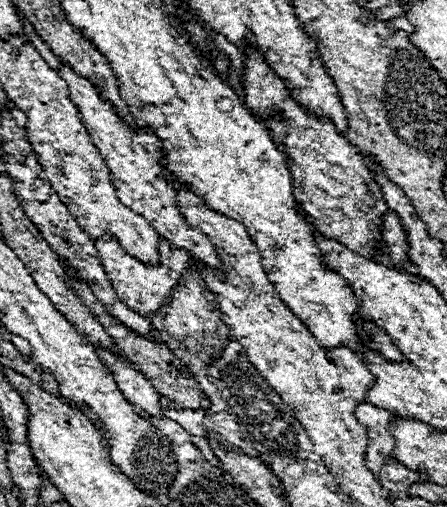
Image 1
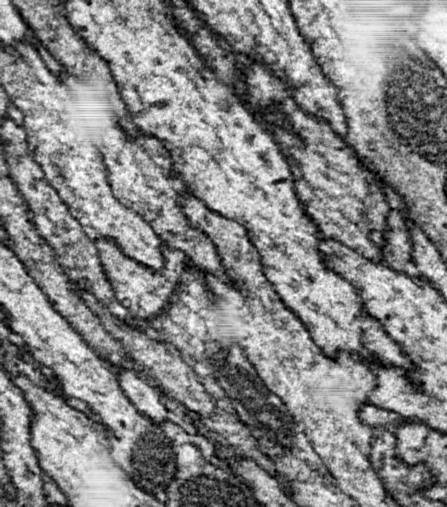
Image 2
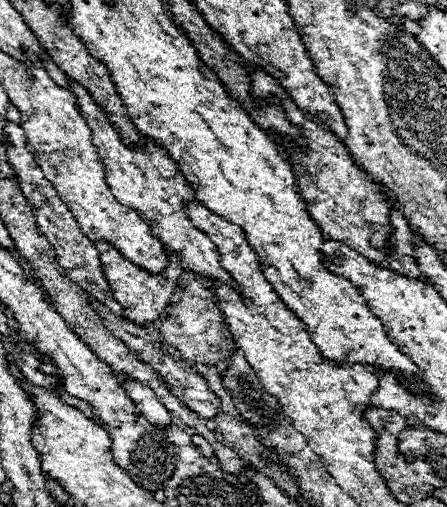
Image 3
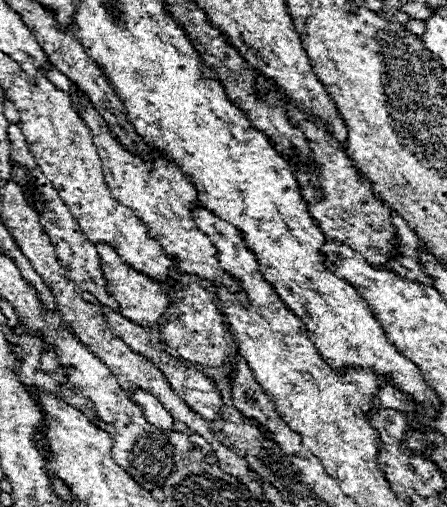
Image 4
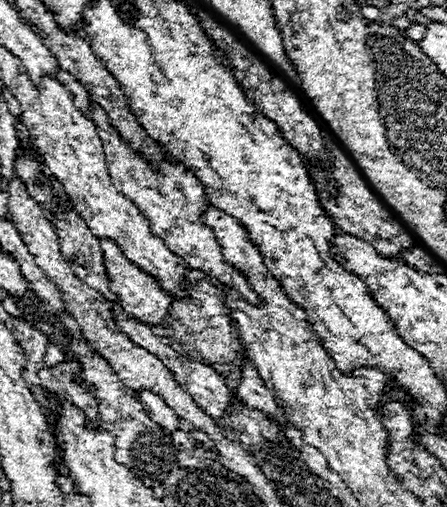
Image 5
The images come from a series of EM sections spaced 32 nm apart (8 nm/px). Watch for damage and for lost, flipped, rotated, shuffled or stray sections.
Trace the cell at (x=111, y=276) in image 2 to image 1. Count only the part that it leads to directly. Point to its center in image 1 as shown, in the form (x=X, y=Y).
(x=144, y=287)

